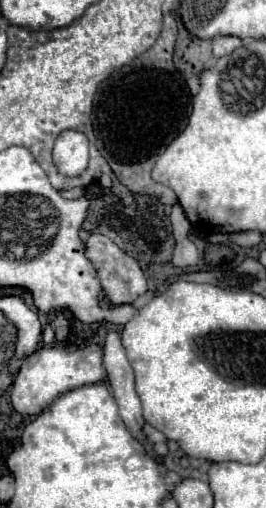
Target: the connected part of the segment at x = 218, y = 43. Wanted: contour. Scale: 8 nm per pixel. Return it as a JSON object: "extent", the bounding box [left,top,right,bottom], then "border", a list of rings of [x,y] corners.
{"extent":[212,37,242,57],"border":[[[216,37],[212,41],[212,55],[214,57],[224,57],[230,55],[234,49],[238,49],[242,41],[238,37]]]}

